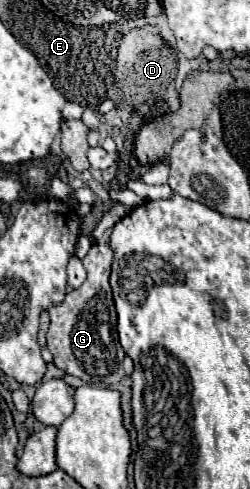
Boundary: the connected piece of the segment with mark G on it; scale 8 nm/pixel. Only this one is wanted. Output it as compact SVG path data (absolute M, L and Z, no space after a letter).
M93 244L83 258L87 280L79 288L67 292L59 306L49 308L51 324L47 332L47 348L53 354L53 364L63 372L81 378L85 384L99 388L109 388L125 376L125 352L117 336L117 312L109 284L111 260L113 248L109 244Z

